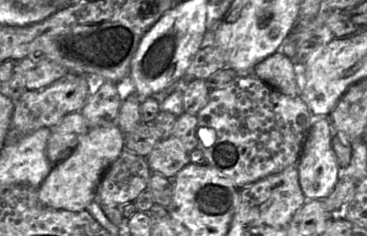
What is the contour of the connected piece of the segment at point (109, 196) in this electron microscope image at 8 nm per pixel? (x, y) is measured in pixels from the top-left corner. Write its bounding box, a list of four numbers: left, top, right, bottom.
[96,149,152,207]

